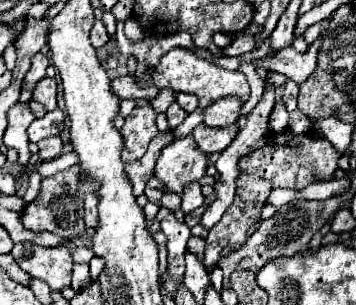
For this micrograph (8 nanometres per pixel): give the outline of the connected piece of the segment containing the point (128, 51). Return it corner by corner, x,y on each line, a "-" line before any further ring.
122,22
116,24
116,46
118,46
118,52
124,56
124,58
136,58
138,64
146,66
148,70
156,68
156,64
160,62
160,56
168,50
172,50
174,46
184,46
184,48
194,48
192,44
192,36
190,32
178,32
178,34
168,34
168,36
156,36
156,38
144,38
144,40
138,40
138,42
132,42
124,36
122,32

